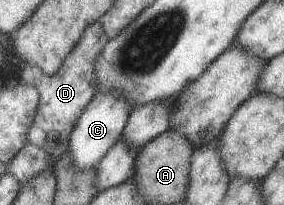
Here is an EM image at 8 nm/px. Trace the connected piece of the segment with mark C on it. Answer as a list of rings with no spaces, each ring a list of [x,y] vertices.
[[[114,92],[95,94],[95,98],[76,120],[74,130],[70,132],[68,152],[70,152],[72,164],[78,170],[96,167],[100,160],[108,154],[108,150],[121,139],[122,130],[128,122],[130,112],[132,112],[132,106],[126,102],[126,98],[122,94],[114,94]]]

